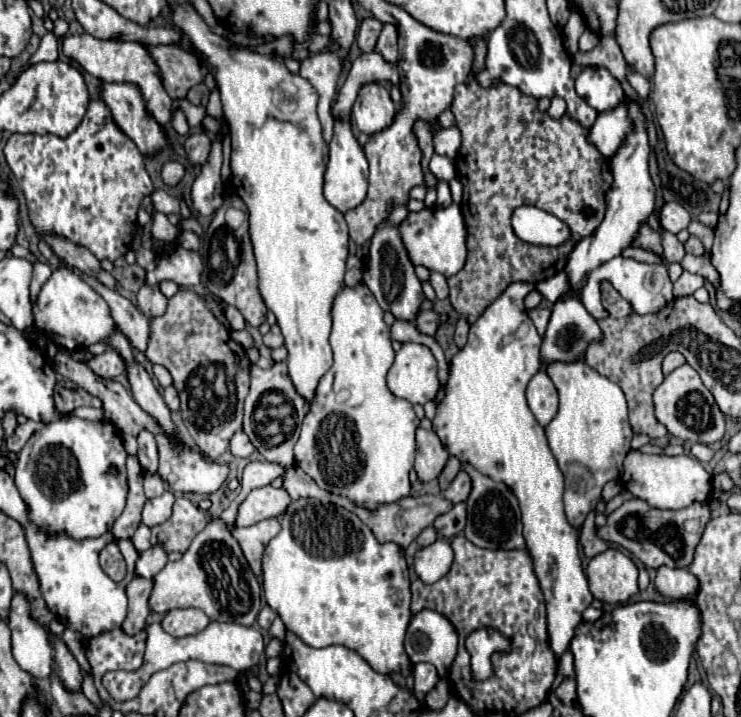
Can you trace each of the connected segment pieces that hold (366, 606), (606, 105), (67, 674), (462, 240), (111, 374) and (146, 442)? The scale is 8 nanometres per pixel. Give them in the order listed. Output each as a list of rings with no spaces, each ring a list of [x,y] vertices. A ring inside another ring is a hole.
[[[300,498],[282,516],[280,534],[266,546],[262,556],[262,588],[266,604],[282,618],[286,630],[300,636],[312,648],[342,644],[356,650],[376,672],[402,672],[410,668],[404,652],[404,634],[410,622],[410,576],[404,554],[396,544],[378,544],[370,528],[350,510],[316,504]]]
[[[586,66],[575,80],[575,89],[586,100],[588,106],[594,106],[596,112],[608,112],[622,104],[624,90],[620,82],[604,66]]]
[[[52,638],[54,642],[54,658],[56,658],[56,666],[58,666],[58,676],[62,680],[62,684],[68,690],[80,690],[80,682],[82,682],[82,672],[80,666],[76,662],[76,658],[70,654],[70,650],[66,648],[66,644],[60,638]]]
[[[452,204],[448,208],[424,208],[420,212],[410,212],[408,218],[400,224],[400,234],[414,264],[436,270],[446,278],[462,270],[466,262],[466,228],[458,204]]]
[[[108,348],[104,354],[88,360],[88,366],[102,378],[116,378],[126,372],[126,362],[114,348]]]
[[[142,430],[138,434],[138,460],[146,474],[156,474],[156,468],[158,468],[156,436],[152,436],[152,432],[148,430]]]

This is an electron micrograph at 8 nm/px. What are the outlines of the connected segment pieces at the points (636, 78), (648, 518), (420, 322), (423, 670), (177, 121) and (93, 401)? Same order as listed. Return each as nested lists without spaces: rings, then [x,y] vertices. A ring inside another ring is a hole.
[[[628,72],[628,82],[640,94],[642,100],[648,100],[648,96],[650,96],[650,80],[644,74],[640,74],[640,72]]]
[[[632,498],[624,502],[618,510],[614,510],[608,516],[606,524],[596,528],[596,534],[606,542],[624,546],[648,568],[660,568],[664,564],[670,568],[686,568],[692,562],[694,548],[700,542],[708,518],[710,518],[708,504],[696,502],[688,508],[674,512],[674,510],[658,510],[648,506],[644,500]]]
[[[432,310],[420,312],[420,314],[416,316],[416,320],[414,320],[418,332],[422,332],[422,334],[426,334],[426,336],[434,336],[436,330],[438,330],[438,326],[440,326],[440,322],[442,322],[442,316],[438,316],[438,314],[432,312]]]
[[[426,662],[414,664],[414,694],[418,700],[424,700],[424,694],[432,690],[436,682],[438,682],[438,672],[432,664]]]
[[[180,110],[174,112],[174,118],[172,118],[172,126],[174,130],[180,134],[180,136],[188,136],[190,134],[190,128],[188,128],[188,122],[184,118],[184,114]]]
[[[70,380],[56,382],[56,388],[54,388],[54,404],[56,404],[56,410],[62,412],[62,414],[68,414],[68,412],[72,412],[78,406],[102,408],[102,402],[96,396],[88,394],[84,388],[80,388],[78,384],[74,384]]]

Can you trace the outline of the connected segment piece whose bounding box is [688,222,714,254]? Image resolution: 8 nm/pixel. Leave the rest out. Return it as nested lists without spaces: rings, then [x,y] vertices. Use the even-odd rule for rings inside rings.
[[[690,222],[688,232],[690,232],[690,234],[694,234],[696,238],[700,238],[700,240],[702,240],[702,244],[706,246],[706,254],[710,254],[712,238],[714,238],[714,230],[712,230],[712,228],[708,228],[708,226],[704,226],[704,224],[700,224],[700,222]]]

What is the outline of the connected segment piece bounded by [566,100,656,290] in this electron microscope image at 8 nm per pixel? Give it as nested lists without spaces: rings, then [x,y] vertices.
[[[628,100],[628,114],[630,114],[630,132],[622,140],[618,152],[612,156],[612,176],[614,184],[610,192],[606,194],[608,210],[602,220],[602,224],[596,228],[596,232],[576,244],[572,254],[568,256],[566,274],[570,278],[572,288],[576,290],[580,284],[584,284],[586,274],[600,264],[612,260],[614,256],[620,256],[624,248],[628,248],[638,232],[638,226],[648,220],[650,212],[656,206],[656,186],[652,182],[652,176],[648,172],[648,158],[650,158],[650,144],[648,144],[648,126],[642,112],[642,104],[636,100]]]

